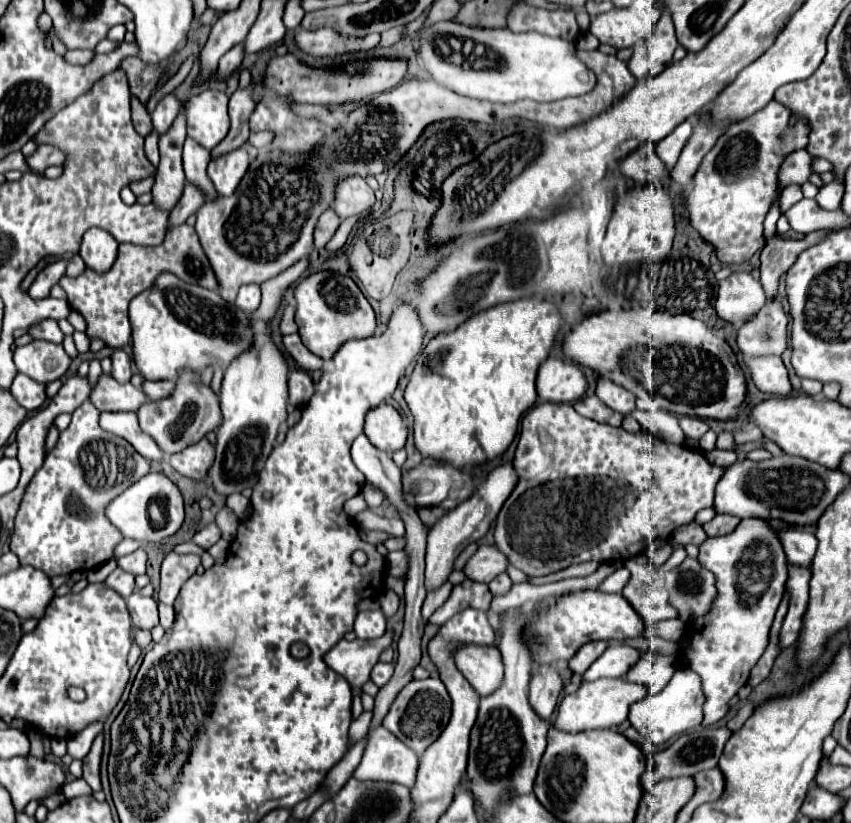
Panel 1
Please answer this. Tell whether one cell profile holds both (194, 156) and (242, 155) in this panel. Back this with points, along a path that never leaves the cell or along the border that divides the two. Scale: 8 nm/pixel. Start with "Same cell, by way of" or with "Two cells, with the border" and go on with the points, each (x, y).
Two cells, with the border (212, 158), (211, 162), (208, 164), (207, 173), (209, 174), (209, 177), (211, 178), (211, 181), (213, 182), (215, 189), (217, 190), (218, 196)

